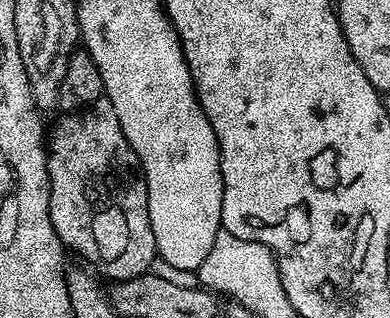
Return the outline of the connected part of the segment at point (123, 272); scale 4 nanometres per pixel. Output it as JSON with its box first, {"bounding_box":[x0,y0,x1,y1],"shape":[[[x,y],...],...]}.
{"bounding_box":[46,98,158,281],"shape":[[[101,98],[81,111],[70,112],[59,118],[61,120],[53,128],[51,125],[50,135],[46,140],[50,222],[58,238],[65,249],[72,251],[73,248],[82,259],[93,260],[97,268],[95,271],[101,277],[109,276],[109,281],[143,276],[158,259],[154,230],[150,230],[148,191],[144,174],[140,170],[140,159],[126,142],[122,126],[118,126],[118,114],[114,114],[114,106]]]}

